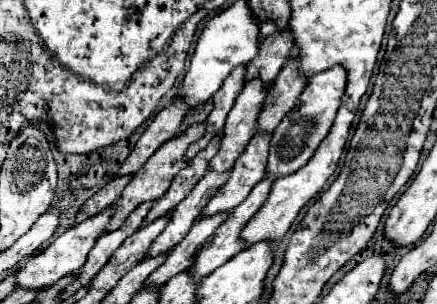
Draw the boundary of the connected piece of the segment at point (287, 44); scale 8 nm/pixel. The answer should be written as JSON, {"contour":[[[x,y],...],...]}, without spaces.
{"contour":[[[265,21],[261,25],[261,49],[259,55],[247,65],[247,79],[259,77],[265,85],[269,85],[285,61],[293,51],[293,37],[289,37],[289,29],[277,33],[277,25]]]}

